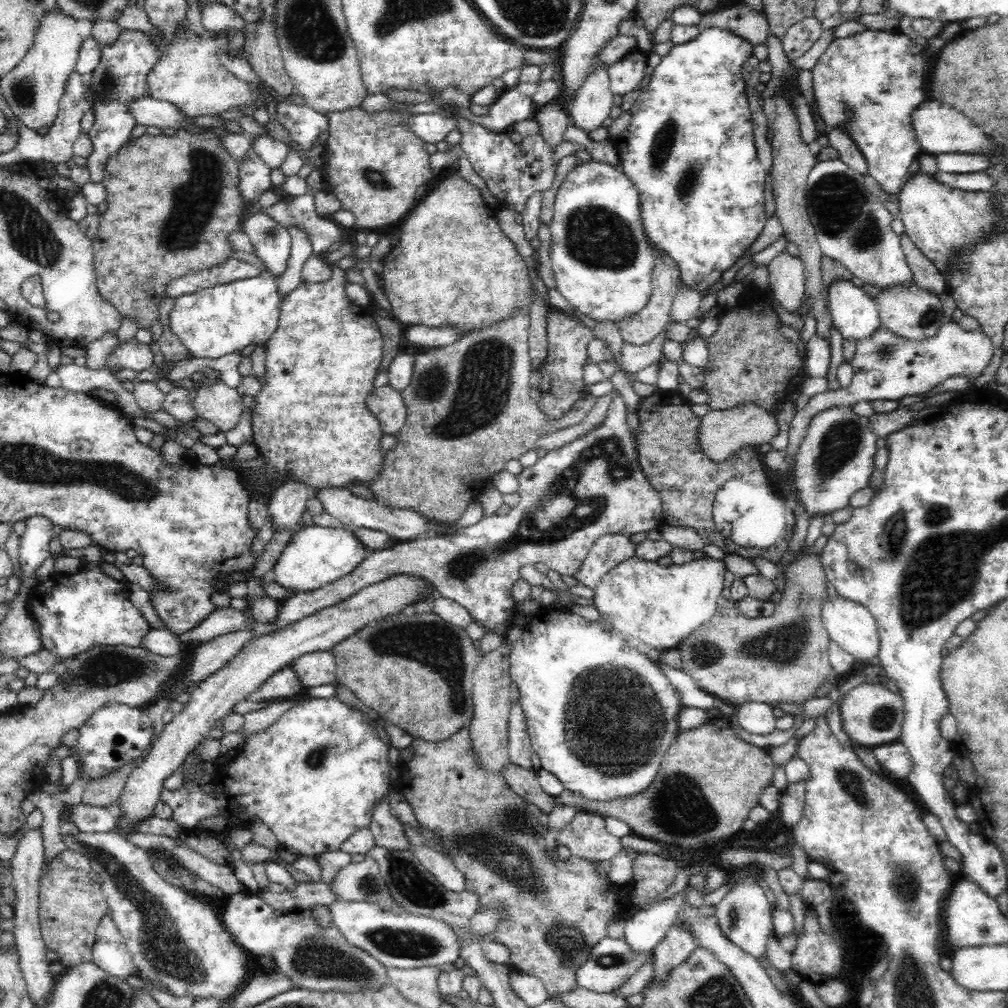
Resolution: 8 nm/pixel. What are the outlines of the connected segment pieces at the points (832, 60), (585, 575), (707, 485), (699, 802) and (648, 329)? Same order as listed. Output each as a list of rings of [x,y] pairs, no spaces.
[[[865,27],[862,32],[856,32],[856,34],[853,34],[852,36],[832,40],[824,53],[818,58],[816,64],[810,70],[814,88],[816,114],[818,114],[818,118],[824,122],[827,131],[832,129],[842,129],[846,131],[846,135],[852,138],[852,141],[856,143],[856,147],[860,149],[862,156],[866,159],[870,176],[872,176],[874,180],[877,180],[878,184],[882,184],[882,188],[884,188],[887,193],[892,192],[892,194],[899,194],[904,178],[906,177],[906,173],[910,168],[910,164],[912,164],[914,160],[918,160],[918,158],[923,154],[920,141],[916,136],[916,131],[913,130],[911,116],[914,109],[917,109],[922,103],[928,100],[927,82],[931,63],[925,56],[925,50],[926,48],[924,45],[920,45],[915,43],[912,39],[900,36],[898,32],[881,31],[879,29],[870,29]]]
[[[624,533],[604,534],[592,545],[587,558],[573,579],[594,590],[599,580],[610,570],[634,557],[635,544]]]
[[[678,391],[654,392],[641,401],[638,408],[640,432],[636,432],[637,460],[648,482],[662,499],[663,518],[670,526],[690,526],[696,529],[705,544],[714,544],[728,554],[742,556],[754,564],[757,557],[780,564],[789,554],[789,542],[795,521],[789,520],[785,535],[774,546],[752,552],[739,547],[730,538],[722,536],[713,521],[713,502],[716,492],[726,480],[738,478],[752,484],[769,484],[762,467],[762,457],[757,448],[749,446],[732,453],[726,461],[715,462],[702,451],[698,443],[701,418],[695,416],[691,403]]]
[[[726,716],[713,718],[698,728],[679,733],[663,758],[660,772],[648,789],[636,796],[606,803],[588,800],[568,790],[556,798],[549,796],[540,787],[536,772],[529,772],[516,764],[505,765],[502,776],[523,802],[531,802],[540,810],[543,818],[552,814],[556,806],[568,806],[578,812],[617,818],[638,837],[690,850],[743,829],[752,808],[759,804],[763,790],[773,784],[775,762],[770,754],[764,748],[736,737]]]
[[[660,252],[655,256],[656,260],[651,272],[652,298],[650,298],[648,306],[635,316],[632,316],[630,320],[624,320],[624,322],[617,324],[622,338],[626,340],[627,344],[632,344],[633,346],[650,344],[654,337],[667,328],[671,322],[670,312],[674,296],[677,294],[678,285],[681,284],[680,267],[674,262],[674,259],[670,258],[665,252]]]

